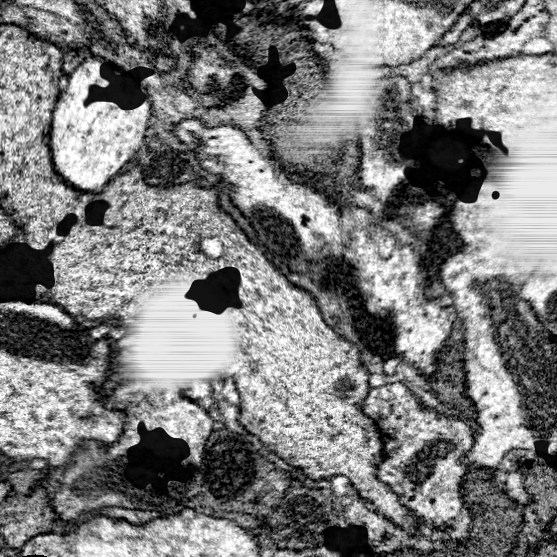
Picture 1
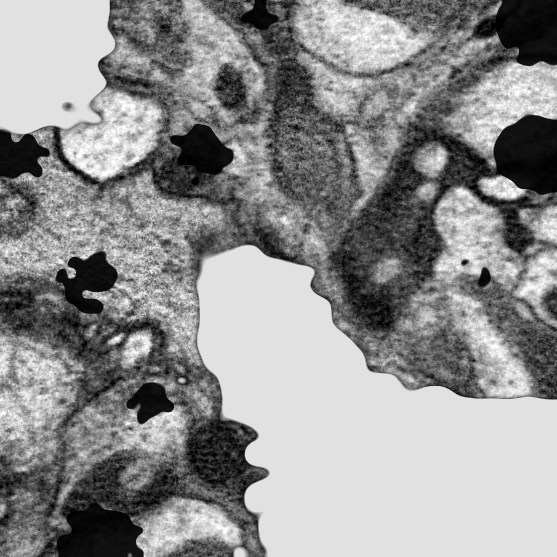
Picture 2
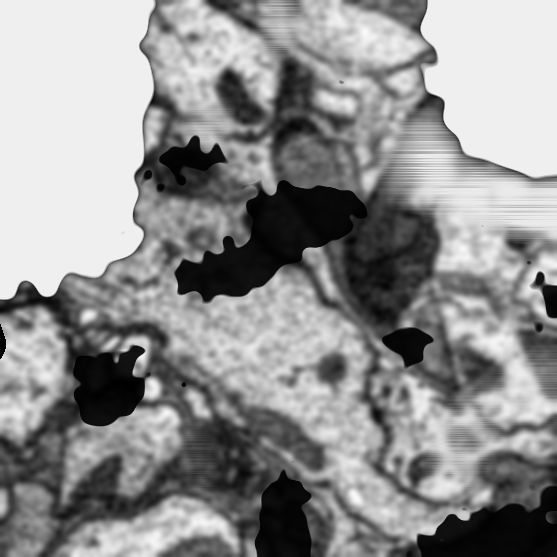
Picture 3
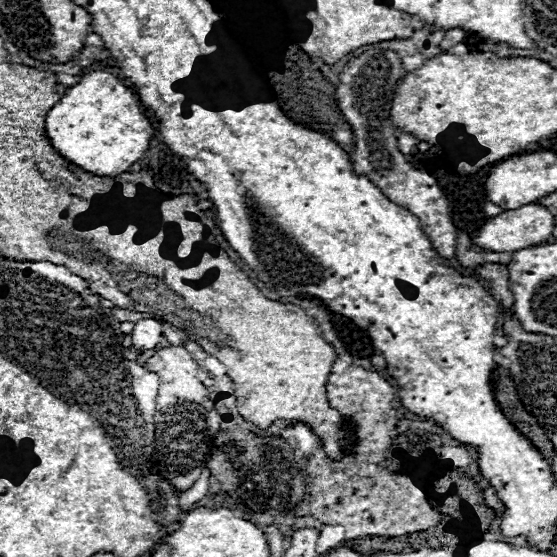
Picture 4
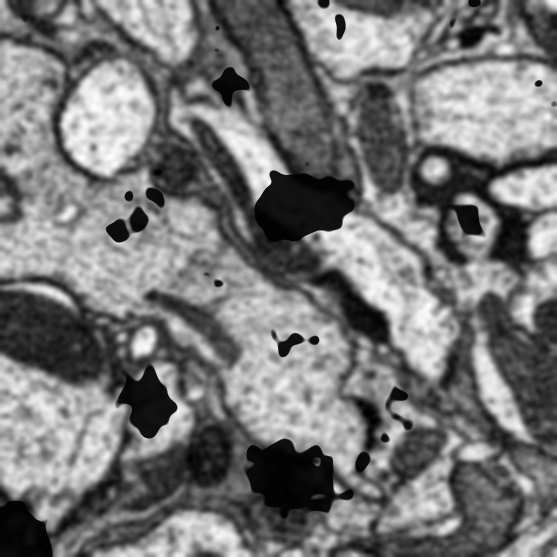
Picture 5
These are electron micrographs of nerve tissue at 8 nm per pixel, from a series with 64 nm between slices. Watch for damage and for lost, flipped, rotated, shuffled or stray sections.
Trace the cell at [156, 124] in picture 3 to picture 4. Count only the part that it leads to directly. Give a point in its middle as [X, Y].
[100, 125]

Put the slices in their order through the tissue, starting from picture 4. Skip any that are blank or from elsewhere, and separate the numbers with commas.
4, 5, 1, 2, 3

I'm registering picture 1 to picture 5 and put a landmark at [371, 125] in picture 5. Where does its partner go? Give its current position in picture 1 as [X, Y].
[384, 104]

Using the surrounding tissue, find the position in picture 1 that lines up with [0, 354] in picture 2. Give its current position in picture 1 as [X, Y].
[0, 360]

